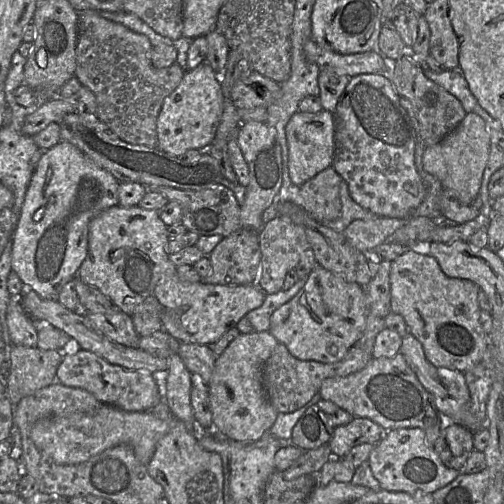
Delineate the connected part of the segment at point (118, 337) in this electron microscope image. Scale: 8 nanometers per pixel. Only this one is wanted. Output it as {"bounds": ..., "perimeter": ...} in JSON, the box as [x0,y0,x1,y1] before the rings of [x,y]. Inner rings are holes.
{"bounds":[86,307,140,348],"perimeter":[[[117,307],[107,309],[106,312],[87,313],[86,316],[97,331],[110,340],[127,347],[138,348],[140,336],[135,331],[132,316]]]}

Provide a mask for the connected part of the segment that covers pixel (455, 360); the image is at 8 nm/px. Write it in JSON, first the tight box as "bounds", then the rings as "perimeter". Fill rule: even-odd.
{"bounds":[390,245,488,372],"perimeter":[[[411,245],[411,250],[390,261],[390,310],[403,317],[431,364],[465,372],[482,359],[488,344],[479,319],[479,288],[469,280],[445,275],[424,248],[425,245]]]}

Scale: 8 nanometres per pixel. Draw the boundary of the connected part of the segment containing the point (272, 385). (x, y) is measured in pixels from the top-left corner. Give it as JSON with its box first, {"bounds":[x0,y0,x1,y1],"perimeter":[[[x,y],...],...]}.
{"bounds":[262,343,373,413],"perimeter":[[[278,343],[262,372],[262,383],[266,397],[277,413],[290,413],[307,404],[318,394],[323,380],[331,377],[345,377],[364,368],[373,358],[370,353],[353,345],[339,361],[325,364],[318,361],[304,361],[295,358],[284,344]]]}

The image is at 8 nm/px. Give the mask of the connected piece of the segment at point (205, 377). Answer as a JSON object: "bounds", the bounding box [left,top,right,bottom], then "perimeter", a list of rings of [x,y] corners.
{"bounds":[178,343,217,385],"perimeter":[[[181,343],[178,353],[193,377],[208,385],[217,359],[212,348],[208,345]]]}

